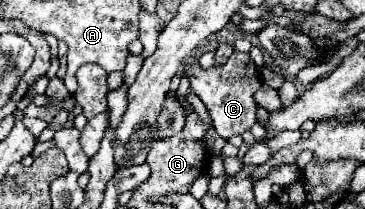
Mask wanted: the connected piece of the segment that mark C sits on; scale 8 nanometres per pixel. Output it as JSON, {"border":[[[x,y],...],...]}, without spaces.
{"border":[[[233,51],[225,65],[215,65],[211,69],[201,69],[199,63],[189,63],[185,65],[185,75],[191,81],[195,95],[205,103],[217,135],[221,135],[223,139],[243,135],[253,127],[253,123],[257,123],[257,101],[253,95],[261,87],[261,75],[249,53]]]}

